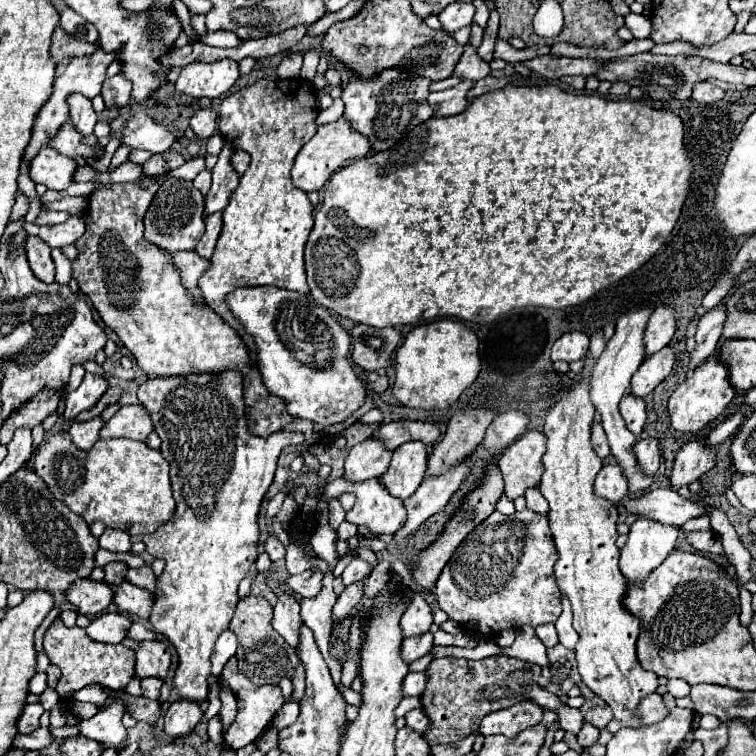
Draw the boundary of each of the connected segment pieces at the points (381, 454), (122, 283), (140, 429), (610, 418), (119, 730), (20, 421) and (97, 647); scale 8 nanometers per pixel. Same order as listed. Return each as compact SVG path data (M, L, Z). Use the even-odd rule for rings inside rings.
M365 439L355 445L345 459L343 477L353 483L367 481L371 477L381 477L391 461L391 451L385 449L379 439Z
M117 183L113 187L99 187L89 197L87 215L87 231L83 237L75 241L77 259L73 261L73 277L79 283L79 289L87 293L93 301L95 309L99 311L103 323L117 333L121 343L133 353L139 367L149 377L177 377L177 375L191 375L191 373L223 373L235 369L243 375L243 397L245 397L245 415L249 431L257 437L271 435L275 431L285 429L295 419L287 413L287 403L275 395L269 395L265 389L257 365L253 365L249 357L249 349L245 347L243 339L237 331L227 325L219 315L215 315L207 307L197 307L189 295L185 293L179 273L173 269L171 261L165 257L157 245L151 245L143 237L143 215L157 191L159 183L147 189L135 183Z
M123 405L99 431L99 439L111 437L125 437L145 441L147 435L153 431L153 423L145 407L137 405Z
M639 309L639 311L631 311L625 313L617 319L617 327L615 327L615 335L609 339L609 347L605 347L603 355L597 359L597 365L593 367L593 375L591 375L591 401L595 405L595 409L601 415L601 423L603 429L607 433L609 439L609 447L611 453L615 455L617 463L623 467L623 473L629 481L629 491L631 493L642 493L648 491L653 483L653 477L643 475L637 467L635 467L635 455L633 455L633 443L635 443L635 435L629 433L621 413L619 413L619 401L621 397L629 391L629 381L633 377L633 373L639 369L639 365L643 363L643 353L645 353L645 345L643 345L643 331L647 325L647 319L651 315L651 309Z
M121 701L113 703L107 709L101 709L91 719L79 719L77 731L83 737L89 737L89 739L101 741L101 743L105 743L109 747L121 749L123 741L127 737L127 729L121 723L123 713L125 713L125 705Z
M45 389L39 395L35 395L31 401L27 401L27 405L19 407L3 425L1 429L1 443L7 445L15 433L15 429L19 427L29 427L33 429L35 425L39 425L47 415L55 413L59 405L59 391L53 389Z
M57 617L53 625L47 629L43 637L43 649L49 655L51 663L61 669L61 679L57 683L57 693L61 699L67 699L69 693L83 689L93 683L107 685L109 689L125 689L127 683L135 677L135 653L125 645L103 645L87 637L85 629L73 627L67 629L61 619Z

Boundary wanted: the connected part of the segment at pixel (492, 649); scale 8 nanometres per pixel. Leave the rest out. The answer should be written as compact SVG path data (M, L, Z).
M481 638L477 646L474 648L461 648L454 646L443 647L434 645L431 651L435 658L452 656L471 660L481 660L485 657L501 655L501 648L499 648L496 643L492 643L491 640L484 640L484 638Z

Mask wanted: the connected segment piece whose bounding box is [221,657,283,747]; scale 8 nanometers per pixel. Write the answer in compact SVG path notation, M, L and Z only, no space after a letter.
M231 657L231 661L227 661L227 665L223 667L223 673L221 677L227 681L227 685L231 687L235 699L237 699L237 715L233 719L233 723L225 729L225 741L231 745L231 747L245 747L249 743L255 743L255 739L263 733L265 727L271 725L275 713L281 709L283 705L283 697L281 697L281 687L279 685L265 685L265 687L259 687L259 685L253 685L247 677L243 677L243 673L239 673L237 669L237 661L235 657Z

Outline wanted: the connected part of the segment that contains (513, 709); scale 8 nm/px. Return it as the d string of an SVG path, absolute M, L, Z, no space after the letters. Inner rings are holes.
M521 701L507 709L489 713L481 721L479 731L483 735L501 733L505 737L517 737L523 729L541 723L541 717L543 717L543 709L539 705L535 705L533 701Z

